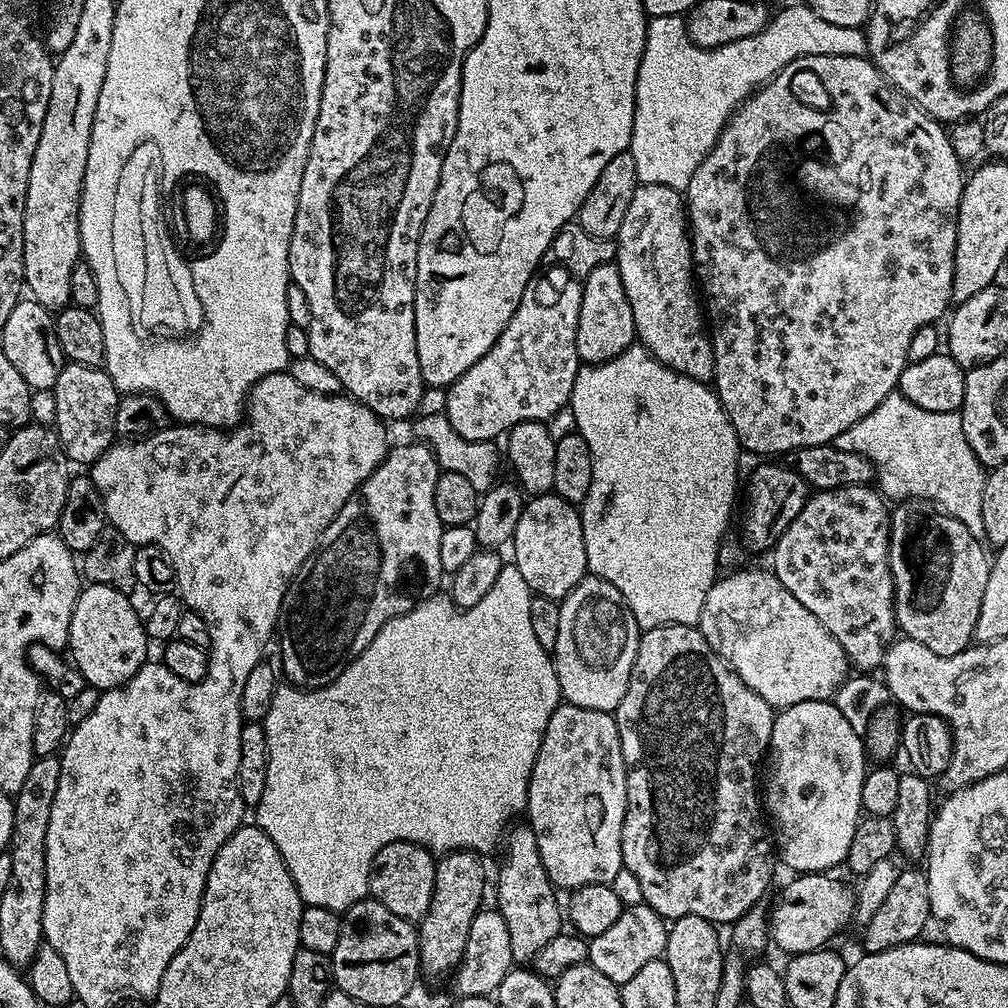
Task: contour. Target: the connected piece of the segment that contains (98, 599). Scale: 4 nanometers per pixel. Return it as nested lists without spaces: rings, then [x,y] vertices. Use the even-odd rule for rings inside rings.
[[[88,584],[81,587],[70,618],[66,648],[72,651],[71,663],[83,674],[85,685],[107,690],[127,684],[149,659],[150,641],[144,631],[144,621],[128,599],[125,593],[110,586]]]

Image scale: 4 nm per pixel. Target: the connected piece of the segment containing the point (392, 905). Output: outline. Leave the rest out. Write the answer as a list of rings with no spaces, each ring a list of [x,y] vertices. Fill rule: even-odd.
[[[390,842],[390,846],[382,846],[382,850],[378,850],[378,854],[370,866],[370,874],[368,875],[368,891],[371,899],[382,902],[382,906],[386,906],[386,910],[394,910],[394,914],[398,914],[398,918],[413,922],[423,920],[434,894],[436,861],[437,857],[420,844]]]

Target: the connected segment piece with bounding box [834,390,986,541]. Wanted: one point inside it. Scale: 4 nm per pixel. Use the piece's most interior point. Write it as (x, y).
(916, 454)

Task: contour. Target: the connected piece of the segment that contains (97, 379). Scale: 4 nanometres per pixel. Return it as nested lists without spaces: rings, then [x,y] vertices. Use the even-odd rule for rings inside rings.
[[[71,362],[65,363],[64,369],[58,374],[58,382],[51,390],[54,394],[54,403],[58,405],[54,431],[56,437],[60,439],[62,450],[73,465],[85,464],[85,466],[91,466],[95,464],[96,459],[105,450],[111,448],[117,439],[116,411],[118,410],[121,393],[117,392],[114,382],[103,367],[91,368],[90,366],[82,366]]]

